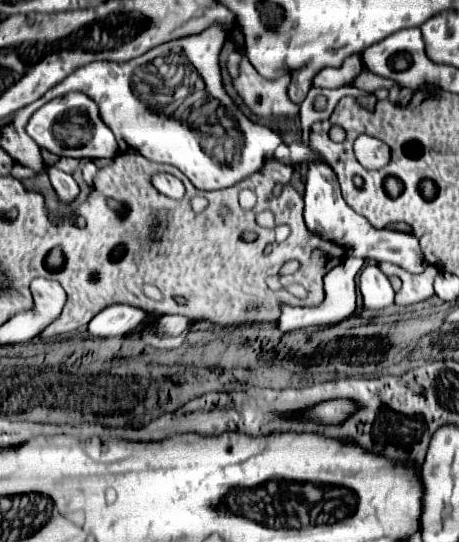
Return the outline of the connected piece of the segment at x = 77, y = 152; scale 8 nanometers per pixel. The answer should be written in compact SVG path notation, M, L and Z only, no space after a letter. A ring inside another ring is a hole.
M68 93L42 105L26 123L26 133L46 151L76 159L112 159L118 145L110 127L100 119L98 107L84 93Z

